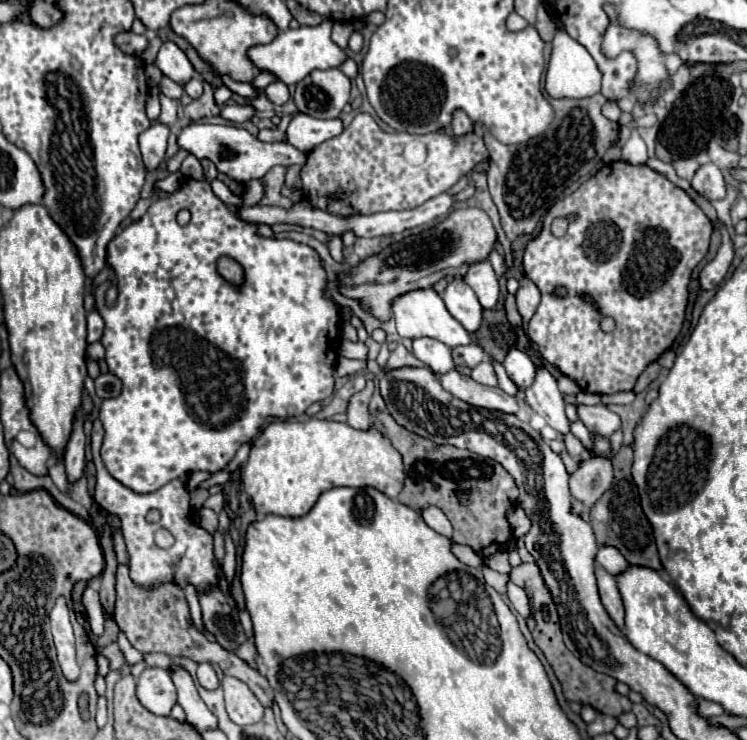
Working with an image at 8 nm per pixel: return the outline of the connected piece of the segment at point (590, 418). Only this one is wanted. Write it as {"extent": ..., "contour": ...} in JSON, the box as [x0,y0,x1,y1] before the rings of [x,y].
{"extent":[579,405,621,437],"contour":[[[579,405],[579,419],[585,423],[585,427],[601,437],[609,437],[617,429],[621,429],[621,419],[617,413],[613,413],[607,405]]]}

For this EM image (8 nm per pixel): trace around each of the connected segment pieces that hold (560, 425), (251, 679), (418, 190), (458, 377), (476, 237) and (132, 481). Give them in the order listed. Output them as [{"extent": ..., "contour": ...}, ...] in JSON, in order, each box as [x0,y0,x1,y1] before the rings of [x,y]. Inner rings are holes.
[{"extent":[525,367,569,435],"contour":[[[545,367],[537,369],[537,377],[533,385],[525,389],[525,395],[527,395],[527,405],[535,413],[545,417],[545,421],[553,429],[557,429],[561,435],[569,433],[569,419],[565,415],[567,403],[563,399],[563,393],[557,389],[557,381]]]},{"extent":[113,565,275,707],"contour":[[[119,565],[117,601],[115,601],[113,619],[117,621],[119,629],[127,635],[129,643],[141,653],[167,653],[169,657],[187,657],[187,659],[193,659],[195,663],[205,663],[205,661],[217,663],[225,675],[231,675],[243,681],[265,707],[273,707],[275,695],[273,695],[273,689],[269,687],[269,681],[263,675],[259,675],[255,669],[251,669],[243,659],[225,651],[217,643],[207,641],[205,635],[195,629],[195,625],[191,623],[185,593],[179,585],[161,585],[157,589],[145,591],[129,579],[127,565]]]},{"extent":[301,113,489,215],"contour":[[[357,113],[341,135],[317,145],[301,171],[305,199],[333,215],[369,215],[391,209],[413,209],[445,193],[459,177],[485,161],[489,151],[475,133],[451,137],[447,133],[385,133],[367,113]]]},{"extent":[439,369,521,415],"contour":[[[455,369],[445,375],[439,375],[439,381],[441,381],[443,389],[447,389],[451,395],[455,395],[457,399],[461,399],[473,407],[511,413],[511,415],[517,415],[521,409],[519,403],[515,401],[515,397],[503,393],[499,387],[481,385],[481,383],[473,381],[471,377],[457,373]]]},{"extent":[341,209,497,321],"contour":[[[455,209],[447,215],[447,219],[433,225],[431,229],[391,243],[381,253],[369,255],[361,263],[353,265],[349,273],[341,273],[341,293],[349,299],[357,299],[359,305],[373,313],[373,317],[379,321],[389,321],[393,317],[393,299],[415,289],[429,289],[443,277],[465,277],[469,265],[489,259],[495,243],[497,231],[483,209]]]},{"extent":[95,179,341,493],"contour":[[[187,179],[173,195],[155,201],[149,211],[139,219],[137,223],[125,227],[111,243],[109,243],[109,259],[107,263],[115,269],[117,281],[119,281],[119,299],[115,307],[105,305],[105,291],[109,289],[109,283],[103,283],[95,291],[95,305],[105,321],[105,333],[103,333],[103,347],[107,349],[107,365],[109,371],[121,379],[123,389],[115,399],[105,399],[99,407],[99,419],[105,427],[105,437],[101,445],[101,459],[105,463],[105,469],[115,477],[119,483],[129,487],[135,493],[151,493],[161,489],[167,481],[175,477],[185,477],[193,471],[209,471],[217,473],[235,457],[241,443],[251,441],[261,431],[263,423],[269,417],[275,419],[289,419],[299,417],[307,411],[307,407],[315,401],[325,401],[333,393],[333,365],[337,361],[337,347],[341,341],[339,331],[339,309],[335,301],[327,301],[323,297],[325,291],[325,271],[319,265],[319,255],[301,243],[289,241],[289,239],[273,239],[273,237],[259,237],[257,227],[243,223],[237,219],[237,215],[217,199],[209,187],[207,181],[195,181]],[[181,209],[191,211],[191,221],[187,225],[177,223],[177,213]],[[229,255],[237,259],[245,269],[245,285],[241,289],[227,283],[217,273],[217,259]]]}]

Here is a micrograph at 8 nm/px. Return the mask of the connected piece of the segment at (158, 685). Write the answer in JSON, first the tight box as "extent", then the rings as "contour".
{"extent":[137,667,177,715],"contour":[[[149,667],[137,679],[137,697],[145,709],[155,715],[169,715],[177,703],[177,691],[169,671]]]}

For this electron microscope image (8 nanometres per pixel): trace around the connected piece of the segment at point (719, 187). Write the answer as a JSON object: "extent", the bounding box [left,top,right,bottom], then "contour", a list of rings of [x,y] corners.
{"extent":[691,163,727,201],"contour":[[[705,163],[705,165],[701,165],[701,167],[695,171],[695,175],[693,175],[693,179],[691,179],[691,187],[693,187],[697,193],[705,195],[709,201],[713,201],[713,199],[723,199],[723,197],[727,195],[723,173],[721,173],[721,169],[719,169],[717,165],[713,165],[713,163]]]}

